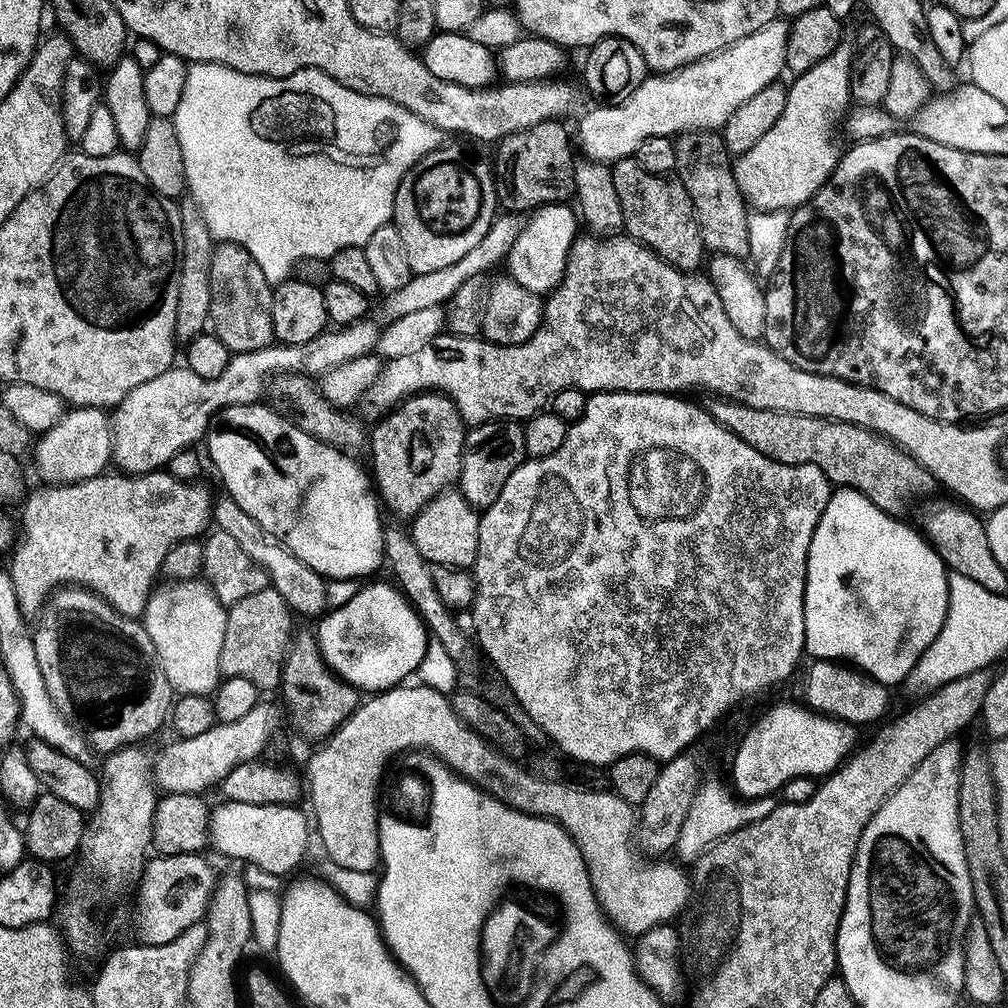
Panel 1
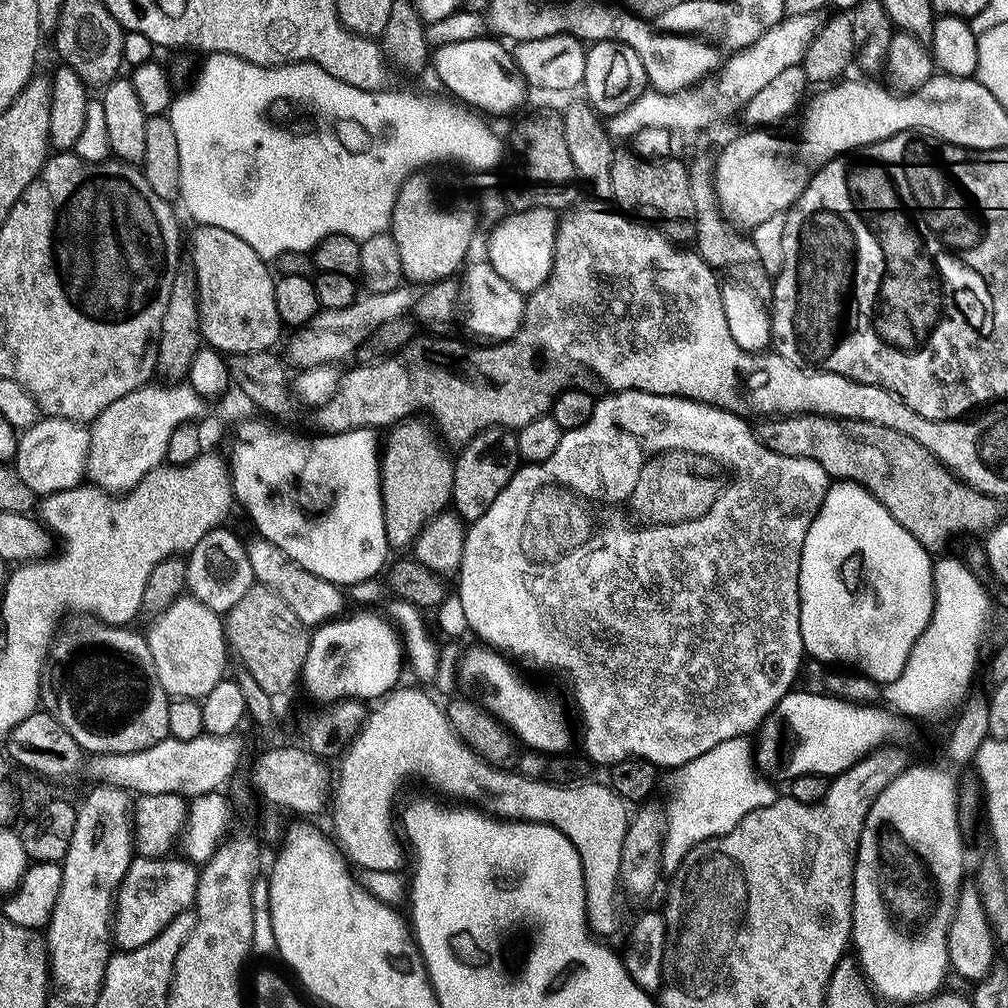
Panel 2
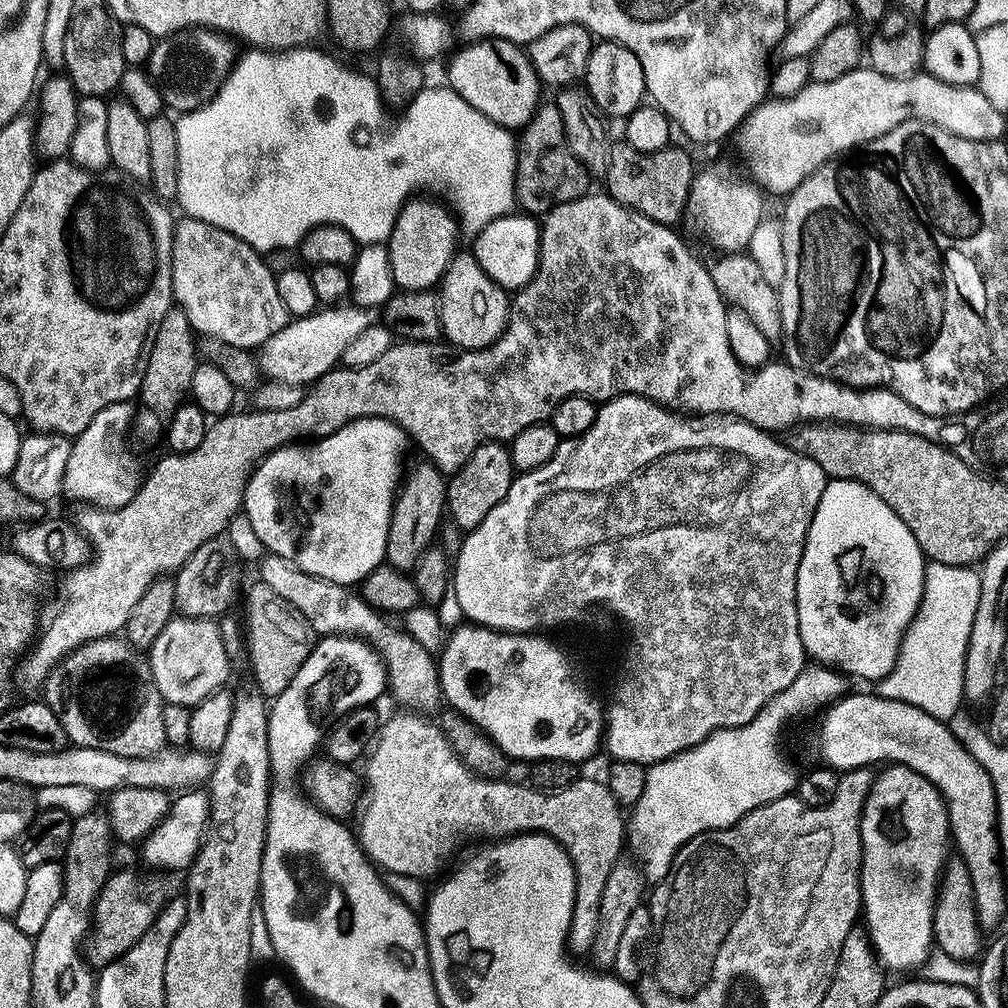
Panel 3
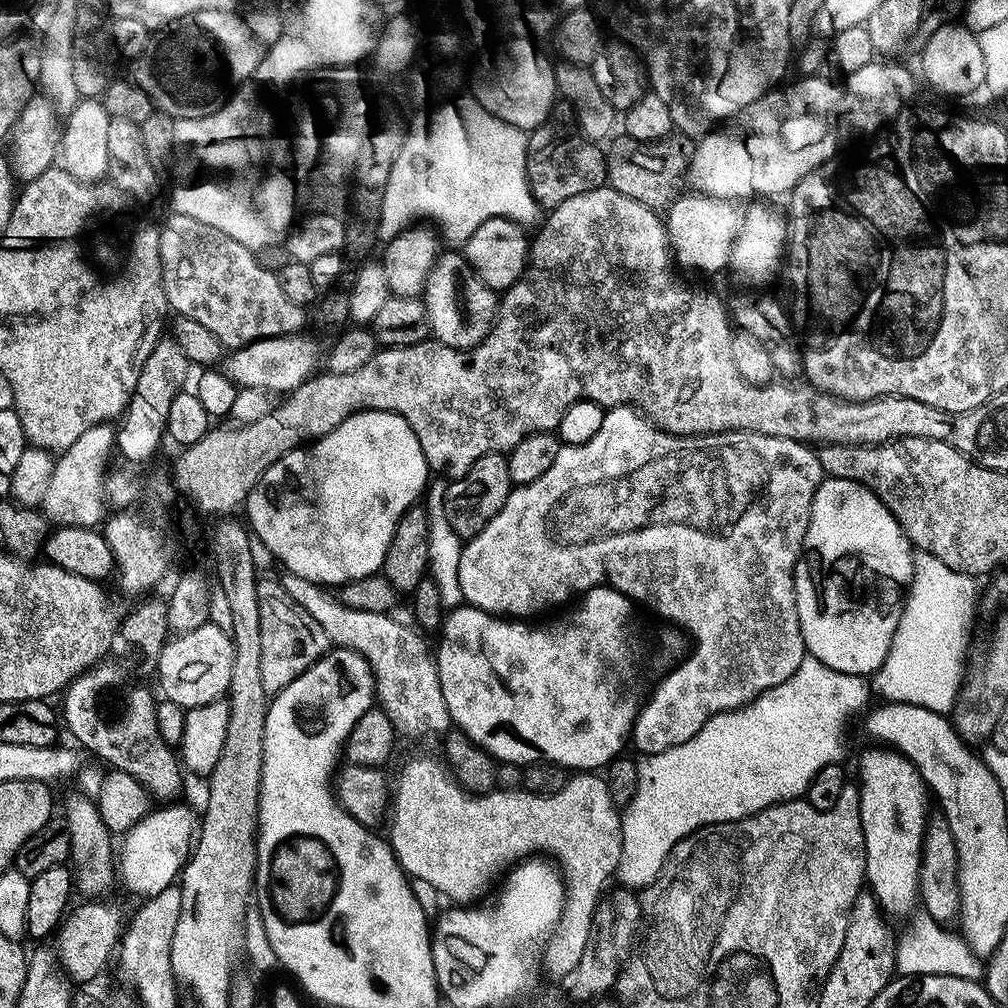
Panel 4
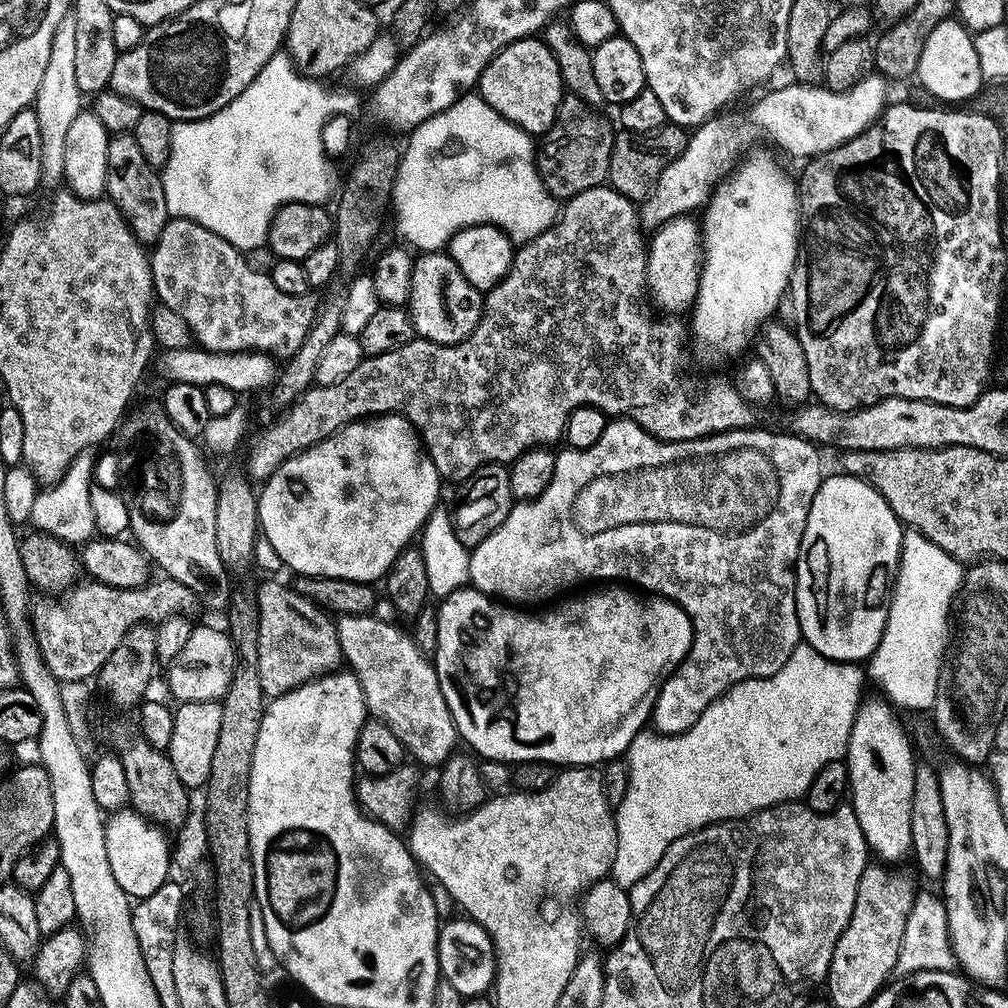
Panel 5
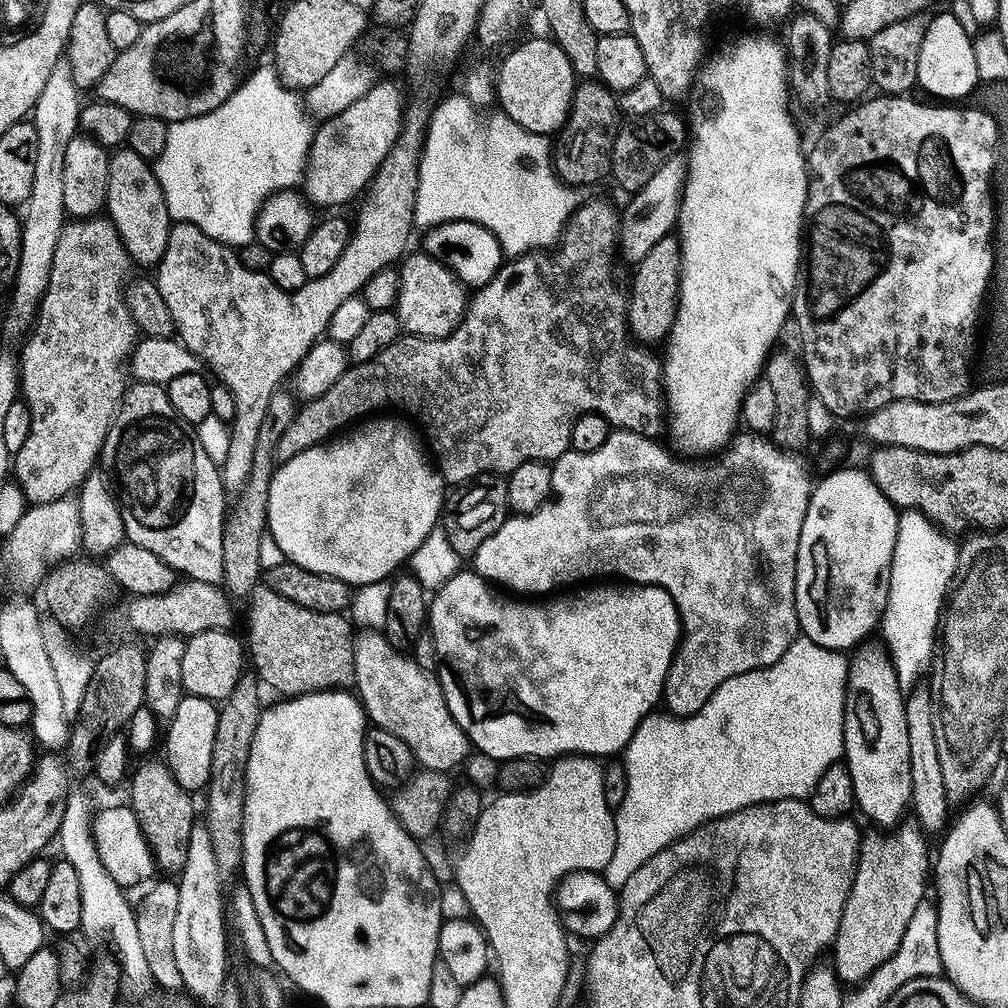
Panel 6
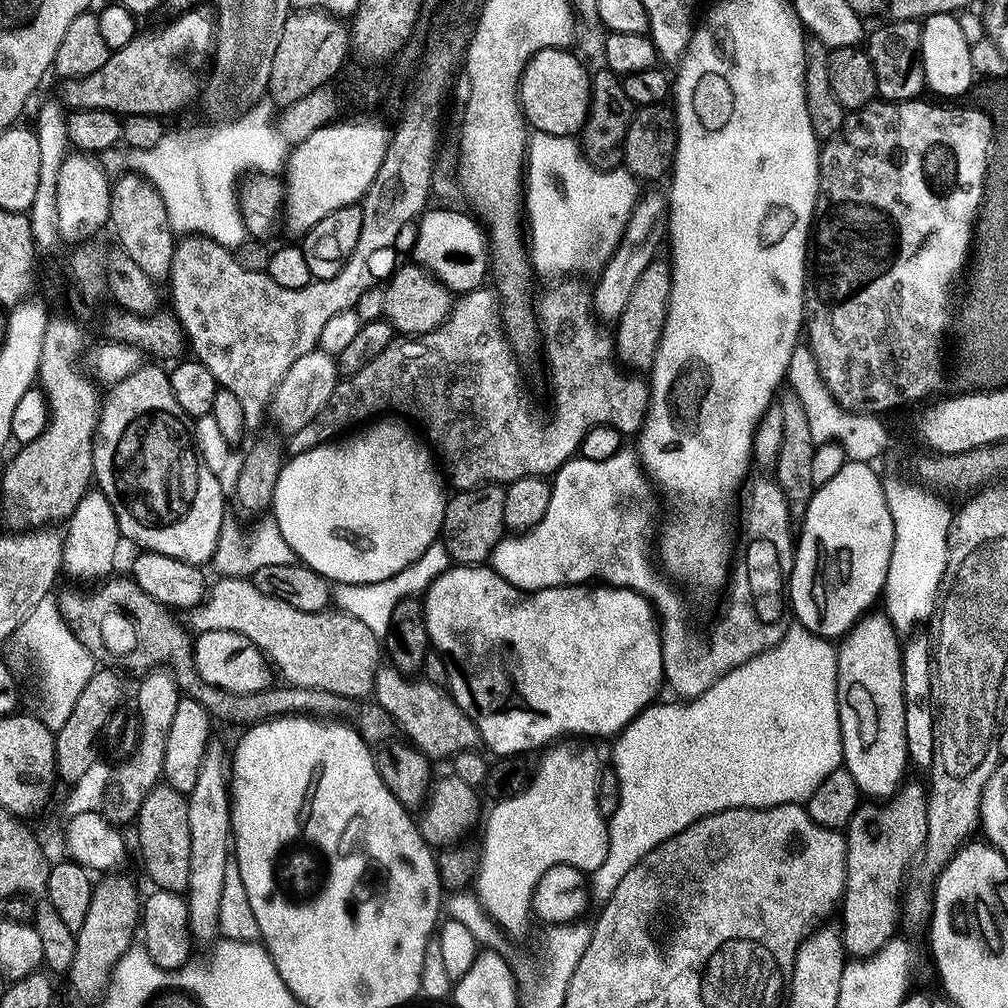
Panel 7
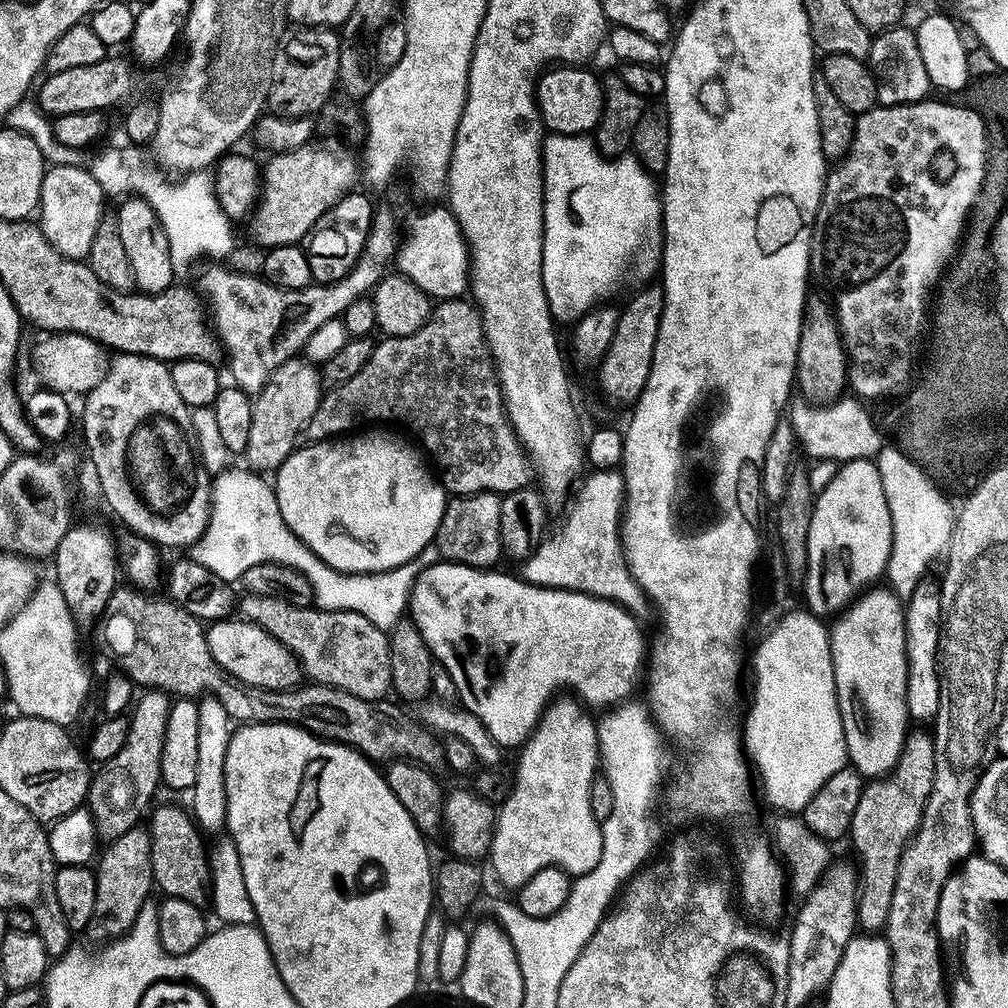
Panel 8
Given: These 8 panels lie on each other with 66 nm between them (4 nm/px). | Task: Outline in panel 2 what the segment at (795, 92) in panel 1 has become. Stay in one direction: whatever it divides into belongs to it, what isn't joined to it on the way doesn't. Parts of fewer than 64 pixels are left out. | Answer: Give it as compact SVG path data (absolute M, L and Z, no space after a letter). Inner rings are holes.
M745 130L741 136L736 136L720 153L715 153L712 170L712 185L716 191L716 201L720 210L741 230L757 228L762 222L781 215L791 208L802 190L808 184L809 173L804 172L803 163L795 164L784 157L784 144L776 136L771 136L768 130Z

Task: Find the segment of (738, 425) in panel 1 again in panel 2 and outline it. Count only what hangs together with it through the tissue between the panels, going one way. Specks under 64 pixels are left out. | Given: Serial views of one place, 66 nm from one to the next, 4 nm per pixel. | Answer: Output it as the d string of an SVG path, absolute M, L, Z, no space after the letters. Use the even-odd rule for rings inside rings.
M801 414L799 416L777 416L775 418L764 418L755 425L754 431L758 442L774 454L782 454L790 458L810 458L810 462L818 462L822 470L833 481L848 480L857 484L870 493L898 522L898 526L905 528L920 545L928 549L929 553L940 554L944 548L959 532L981 532L987 534L1000 523L1001 501L994 496L987 496L978 490L974 490L969 484L963 484L944 465L938 463L934 454L914 438L894 430L890 426L878 426L878 422L862 422L861 420L837 420L835 416L813 416Z

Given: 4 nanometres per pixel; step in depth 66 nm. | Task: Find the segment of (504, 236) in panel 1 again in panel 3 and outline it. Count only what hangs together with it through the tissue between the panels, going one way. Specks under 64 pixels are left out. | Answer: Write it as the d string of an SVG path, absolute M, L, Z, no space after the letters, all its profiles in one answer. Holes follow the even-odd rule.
M351 302L339 306L324 306L308 316L289 319L288 324L278 330L258 349L260 371L269 381L277 384L311 386L343 361L346 346L374 322L370 308L358 308Z

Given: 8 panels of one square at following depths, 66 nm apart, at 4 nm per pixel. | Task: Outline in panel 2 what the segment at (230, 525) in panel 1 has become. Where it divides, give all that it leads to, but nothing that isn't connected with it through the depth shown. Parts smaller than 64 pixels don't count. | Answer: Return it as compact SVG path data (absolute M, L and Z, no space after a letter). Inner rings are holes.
M263 538L255 539L249 539L246 547L250 558L250 570L254 570L256 583L278 594L278 598L282 598L282 602L286 602L286 606L294 610L294 614L305 626L326 624L337 619L345 611L346 596L337 585L326 578L318 578L318 574L310 574L310 570L295 564L286 553L278 550L278 546L274 546L274 542Z

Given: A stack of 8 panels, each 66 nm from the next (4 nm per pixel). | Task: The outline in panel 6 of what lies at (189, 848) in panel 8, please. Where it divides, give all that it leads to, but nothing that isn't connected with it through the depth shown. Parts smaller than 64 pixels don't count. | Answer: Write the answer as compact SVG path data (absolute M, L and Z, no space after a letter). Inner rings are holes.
M148 760L136 773L131 773L132 800L130 807L137 816L138 826L152 851L155 867L164 874L179 874L186 862L186 846L190 846L190 830L198 822L192 805L193 793L182 790L167 763Z

